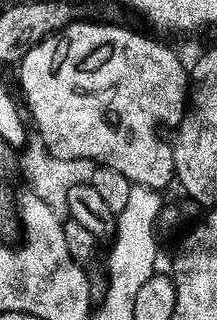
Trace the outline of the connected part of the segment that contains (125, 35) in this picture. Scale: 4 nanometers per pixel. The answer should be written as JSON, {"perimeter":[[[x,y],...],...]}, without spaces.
{"perimeter":[[[77,23],[56,33],[52,37],[47,37],[42,44],[36,45],[19,62],[20,69],[20,89],[24,92],[24,101],[28,104],[26,113],[32,116],[32,121],[36,124],[36,129],[40,132],[39,144],[43,146],[47,153],[59,160],[80,160],[90,159],[96,161],[97,166],[105,165],[114,171],[122,171],[126,179],[130,179],[133,185],[144,185],[147,188],[157,191],[164,191],[168,184],[176,181],[176,164],[174,163],[173,142],[170,134],[180,128],[184,118],[184,110],[188,108],[188,95],[190,92],[190,73],[180,62],[180,57],[172,49],[167,49],[164,45],[159,45],[156,41],[151,41],[148,37],[143,37],[140,33],[131,33],[128,29],[123,29],[120,25],[84,25]]]}

